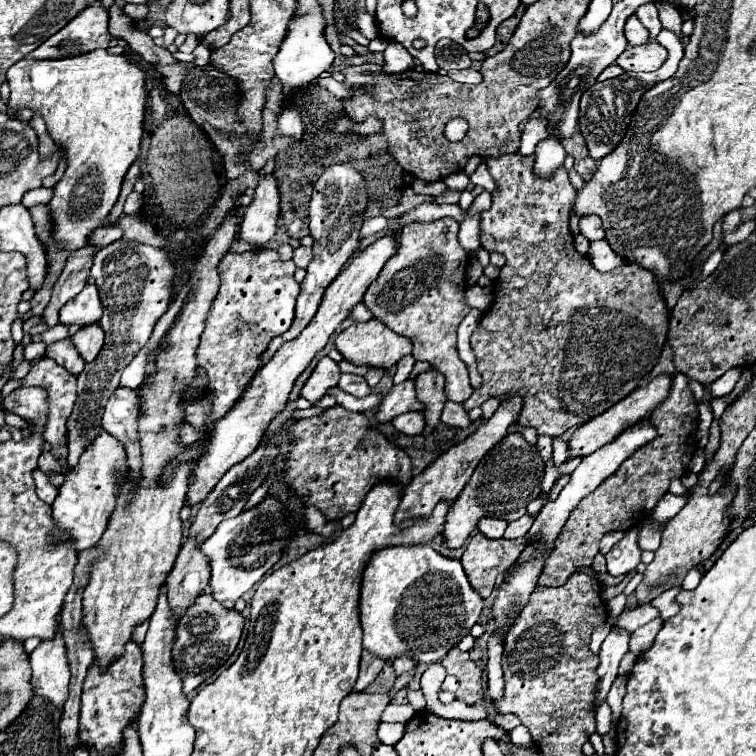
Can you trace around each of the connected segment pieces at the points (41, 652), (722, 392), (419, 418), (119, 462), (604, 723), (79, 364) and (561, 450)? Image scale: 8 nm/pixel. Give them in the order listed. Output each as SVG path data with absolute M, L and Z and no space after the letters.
M59 632L51 642L41 642L31 652L31 668L33 692L47 698L57 708L63 708L71 672L67 666L67 650L63 650L63 638L59 638Z
M731 368L731 370L729 370L729 372L725 372L719 380L715 380L715 382L707 384L705 388L709 390L709 394L711 394L713 398L727 396L727 394L733 390L733 386L737 384L739 376L741 376L741 370L739 370L739 368Z
M407 412L403 416L397 416L393 422L391 422L401 434L407 434L407 436L415 436L415 434L421 434L423 428L425 428L425 416L421 412Z
M101 430L101 434L83 450L75 468L65 474L65 482L59 488L59 494L53 502L53 518L57 528L65 528L73 538L77 552L93 548L103 530L107 528L107 518L111 518L111 510L115 510L117 482L125 476L127 470L127 452L123 442L117 442L115 436Z
M603 702L599 708L597 708L597 732L601 736L605 736L611 728L611 708L607 702Z
M69 336L63 338L63 340L57 340L57 342L53 342L53 344L49 344L49 346L47 346L47 356L53 358L59 366L63 366L67 372L71 372L71 374L75 374L75 376L77 376L77 374L83 370L83 366L85 366L83 358L77 354L75 344L71 342Z
M556 437L553 439L553 454L552 458L555 465L559 465L568 457L568 445L561 438Z

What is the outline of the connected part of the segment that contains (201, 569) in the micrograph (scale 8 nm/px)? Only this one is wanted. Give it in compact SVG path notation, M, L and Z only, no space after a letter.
M187 538L181 546L173 570L167 574L167 598L173 608L173 616L179 620L199 594L205 592L211 578L211 566L201 552L201 544L195 538Z

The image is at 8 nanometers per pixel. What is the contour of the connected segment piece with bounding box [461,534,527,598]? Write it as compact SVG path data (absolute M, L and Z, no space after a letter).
M483 534L471 536L461 558L461 564L471 586L483 598L489 598L495 588L497 576L505 574L517 562L525 546L527 546L525 538L491 540L483 538Z

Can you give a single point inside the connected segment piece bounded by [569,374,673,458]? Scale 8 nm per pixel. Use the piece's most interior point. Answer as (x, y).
(642, 402)

